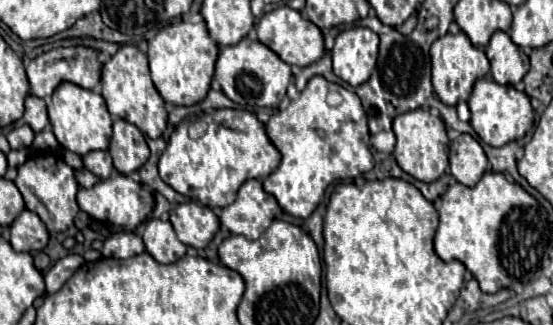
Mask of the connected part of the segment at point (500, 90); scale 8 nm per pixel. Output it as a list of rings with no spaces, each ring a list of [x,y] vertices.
[[[481,78],[475,82],[473,94],[469,98],[469,108],[473,130],[489,146],[505,146],[523,138],[533,128],[533,108],[529,104],[529,96],[513,86],[501,86],[495,80]]]

